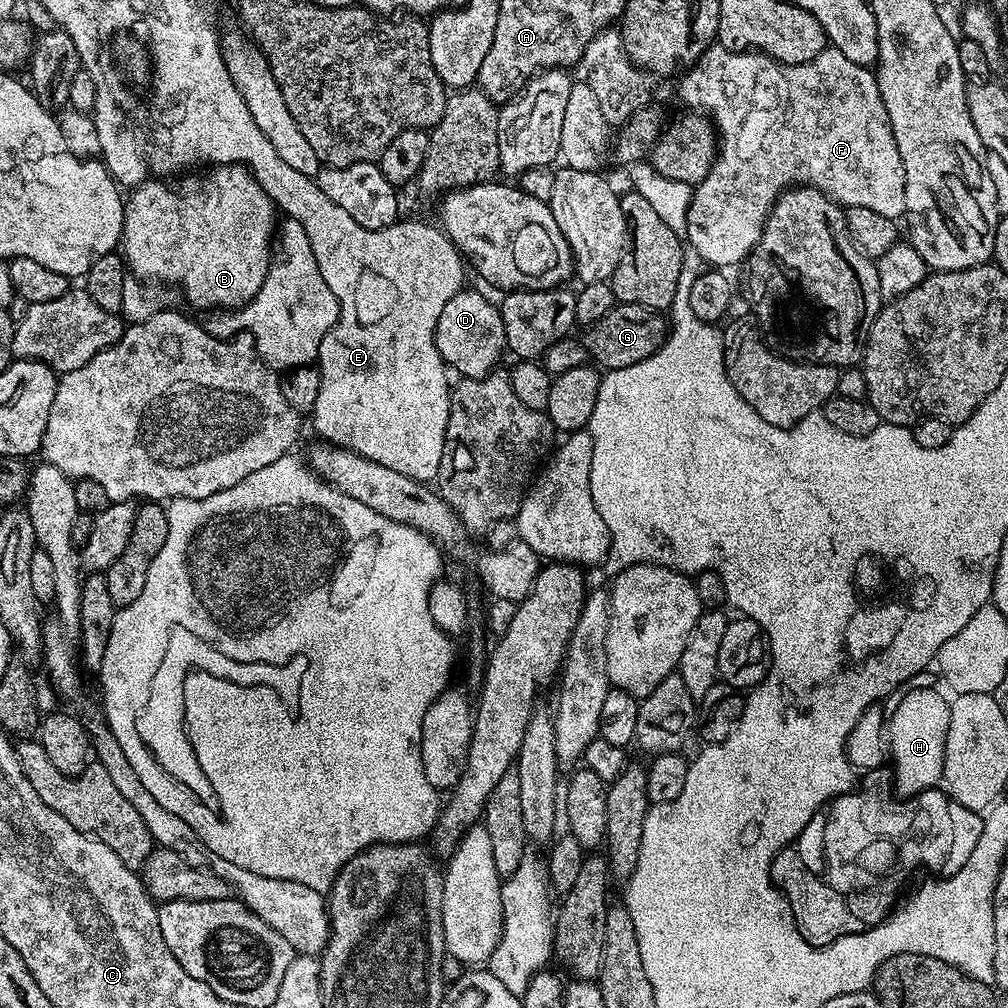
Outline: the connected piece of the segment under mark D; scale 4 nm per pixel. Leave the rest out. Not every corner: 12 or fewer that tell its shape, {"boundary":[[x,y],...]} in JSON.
{"boundary":[[461,290],[436,327],[438,354],[469,380],[506,352],[502,314]]}

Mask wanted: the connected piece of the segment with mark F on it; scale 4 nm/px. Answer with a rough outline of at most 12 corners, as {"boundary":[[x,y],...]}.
{"boundary":[[716,42],[680,78],[716,161],[686,240],[743,265],[781,192],[899,221],[876,73]]}

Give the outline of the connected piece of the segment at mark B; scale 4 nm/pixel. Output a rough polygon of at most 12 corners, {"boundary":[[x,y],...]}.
{"boundary":[[243,164],[153,178],[124,206],[141,282],[239,310],[276,205]]}

